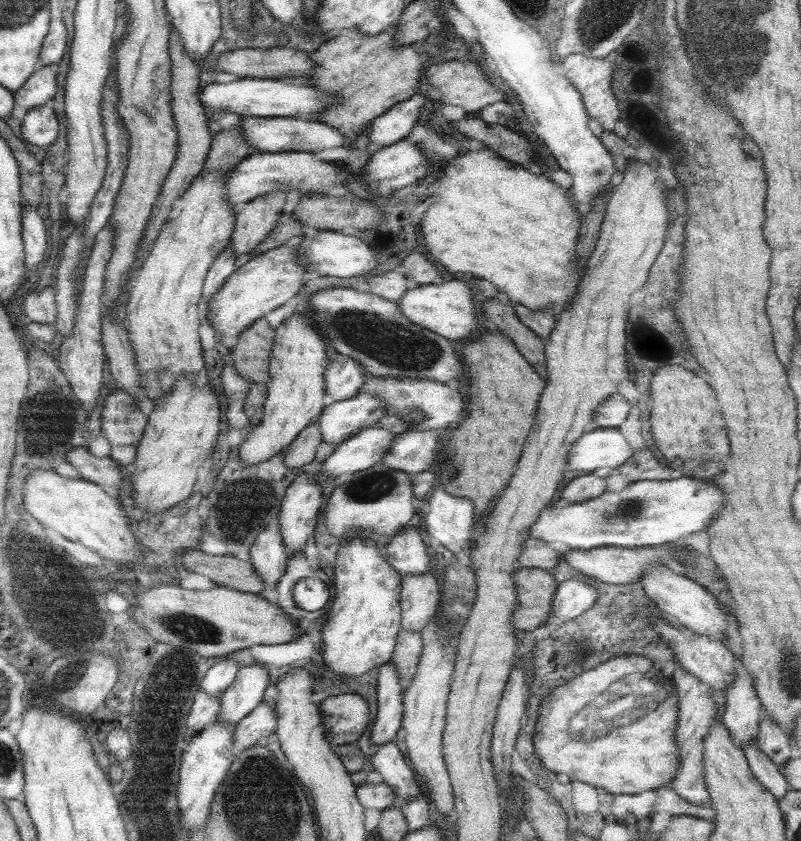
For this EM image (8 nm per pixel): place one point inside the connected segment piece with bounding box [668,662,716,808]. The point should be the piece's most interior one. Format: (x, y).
(695, 709)

